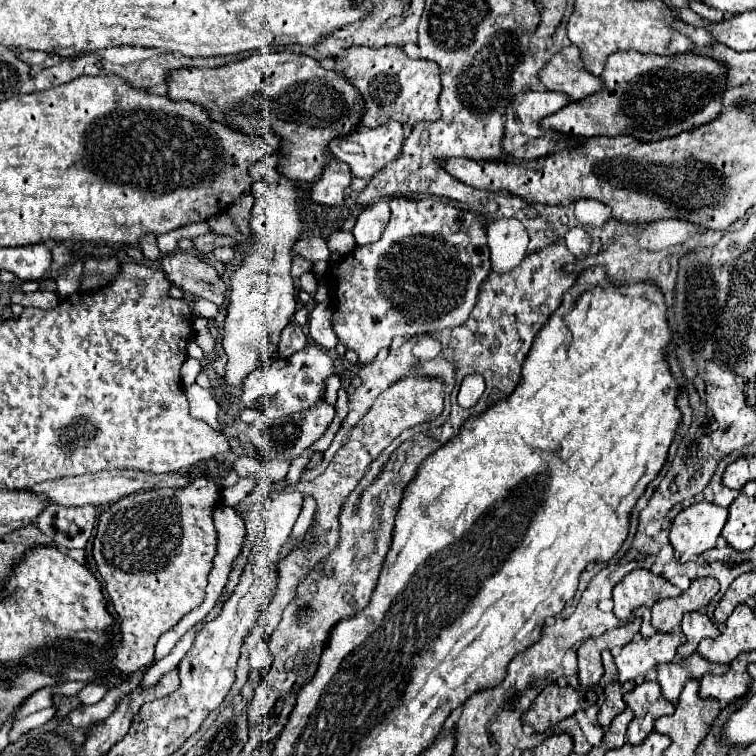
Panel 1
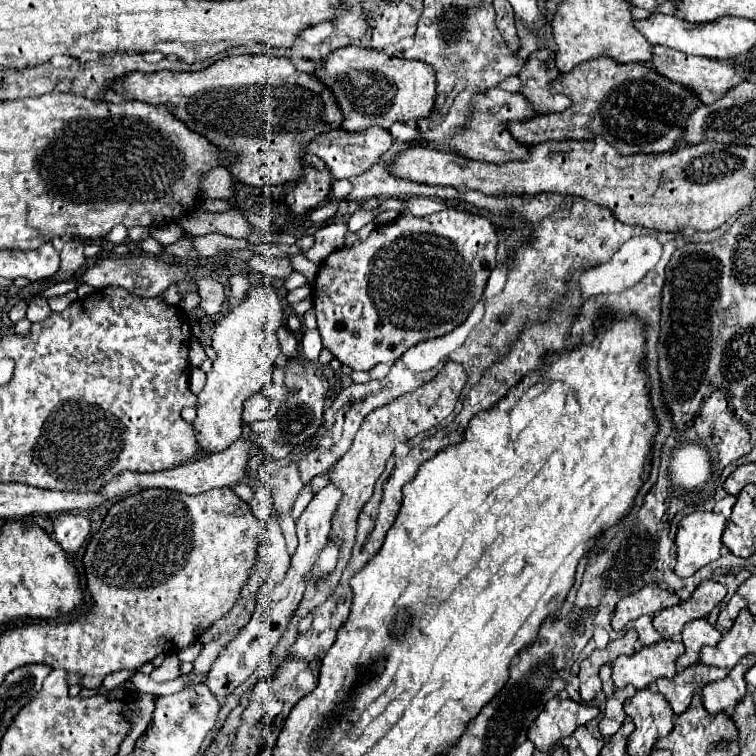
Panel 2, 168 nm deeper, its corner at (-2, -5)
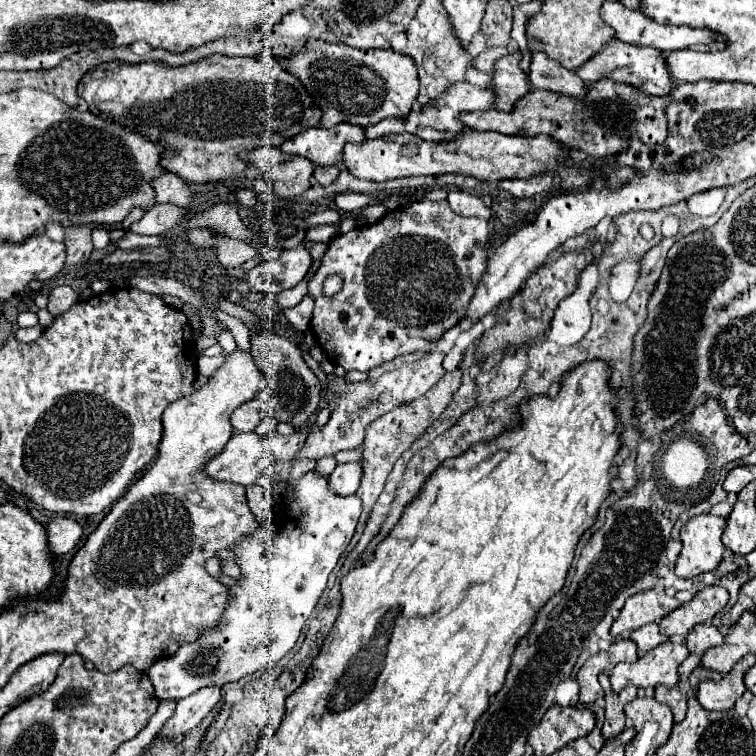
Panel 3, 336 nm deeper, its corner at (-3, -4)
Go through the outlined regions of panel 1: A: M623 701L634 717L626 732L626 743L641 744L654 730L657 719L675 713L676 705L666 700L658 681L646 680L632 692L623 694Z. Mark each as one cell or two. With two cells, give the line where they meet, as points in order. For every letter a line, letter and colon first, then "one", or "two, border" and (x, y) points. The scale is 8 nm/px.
A: one

